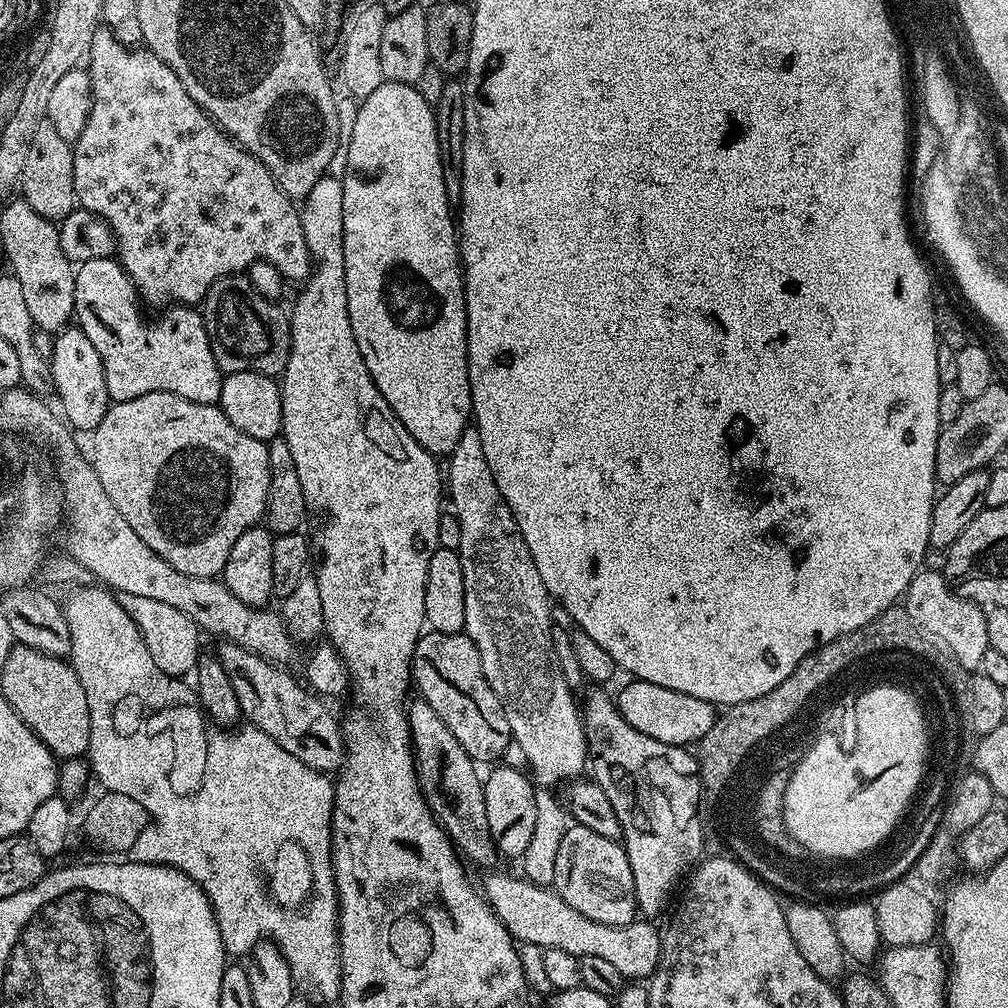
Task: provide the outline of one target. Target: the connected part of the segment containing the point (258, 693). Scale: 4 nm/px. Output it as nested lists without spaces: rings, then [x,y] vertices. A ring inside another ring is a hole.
[[[224,642],[221,645],[218,655],[226,674],[230,674],[234,694],[238,694],[241,717],[258,730],[270,734],[270,738],[274,738],[282,750],[294,754],[298,762],[315,768],[317,772],[335,773],[344,763],[344,733],[341,723],[336,722],[331,710],[324,705],[327,703],[303,683],[296,684],[290,673],[283,672],[276,665],[279,663],[264,660],[237,644]]]

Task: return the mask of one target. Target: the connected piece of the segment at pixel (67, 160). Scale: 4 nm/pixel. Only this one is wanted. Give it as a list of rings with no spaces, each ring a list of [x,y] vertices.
[[[43,123],[34,130],[30,151],[26,154],[26,166],[22,166],[18,192],[22,199],[42,218],[59,222],[68,217],[78,206],[74,190],[73,145],[58,135],[58,130],[50,123]]]

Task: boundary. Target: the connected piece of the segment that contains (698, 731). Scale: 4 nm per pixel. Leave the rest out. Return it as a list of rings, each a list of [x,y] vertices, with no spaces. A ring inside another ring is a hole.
[[[635,678],[629,679],[627,682],[629,684],[620,693],[615,693],[614,699],[616,709],[620,711],[622,718],[626,718],[626,722],[630,722],[630,726],[634,726],[634,730],[638,730],[642,734],[650,734],[650,738],[658,738],[658,742],[692,746],[707,734],[710,726],[714,726],[718,712],[710,702],[706,702],[702,698],[690,698],[690,694],[682,694],[678,690],[666,690],[666,686],[654,686],[654,682]]]

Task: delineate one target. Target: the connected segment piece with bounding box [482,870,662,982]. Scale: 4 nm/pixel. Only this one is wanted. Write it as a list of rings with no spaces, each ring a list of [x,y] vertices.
[[[492,870],[485,875],[488,877],[482,883],[482,895],[494,914],[498,914],[502,926],[506,926],[513,940],[520,944],[538,944],[543,949],[567,950],[579,957],[602,958],[611,962],[618,974],[622,974],[628,982],[640,982],[651,977],[652,971],[658,966],[662,939],[658,928],[656,932],[652,925],[655,923],[644,918],[631,920],[622,926],[594,922],[594,918],[578,914],[578,910],[568,905],[551,887],[534,884],[527,878],[515,880],[500,871]]]

